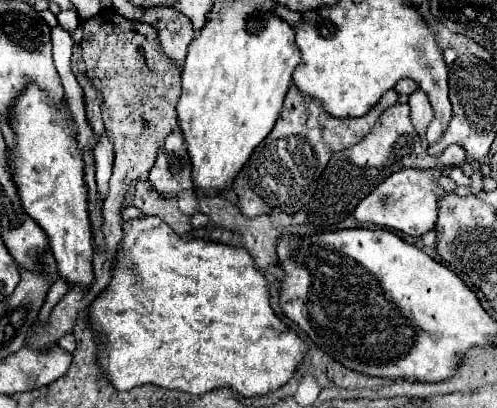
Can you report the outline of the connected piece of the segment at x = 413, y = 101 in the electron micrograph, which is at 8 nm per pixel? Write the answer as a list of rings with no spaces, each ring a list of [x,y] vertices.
[[[416,90],[410,94],[410,120],[414,124],[414,128],[418,130],[420,136],[426,134],[426,128],[428,128],[428,122],[432,120],[434,112],[432,112],[432,104],[428,100],[428,94],[424,90]]]

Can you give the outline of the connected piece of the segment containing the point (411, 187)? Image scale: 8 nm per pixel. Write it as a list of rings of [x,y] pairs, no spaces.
[[[430,168],[430,170],[404,170],[396,172],[384,184],[380,184],[372,194],[368,194],[354,212],[354,218],[358,222],[368,222],[386,230],[394,232],[404,232],[408,236],[424,236],[428,230],[434,228],[436,218],[438,218],[438,198],[434,194],[434,184],[440,176],[448,174],[458,186],[468,184],[470,178],[462,174],[460,168]]]

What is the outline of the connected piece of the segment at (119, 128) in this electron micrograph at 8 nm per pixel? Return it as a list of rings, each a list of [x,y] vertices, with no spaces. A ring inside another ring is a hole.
[[[102,10],[92,20],[82,22],[82,28],[82,58],[86,64],[86,76],[102,94],[100,110],[116,152],[110,190],[102,206],[106,248],[116,252],[124,236],[124,220],[120,214],[124,196],[132,182],[148,178],[160,146],[166,136],[178,128],[176,104],[180,96],[180,70],[172,64],[172,60],[164,60],[164,56],[160,56],[160,48],[156,48],[156,30],[146,22],[132,22],[116,10]]]

